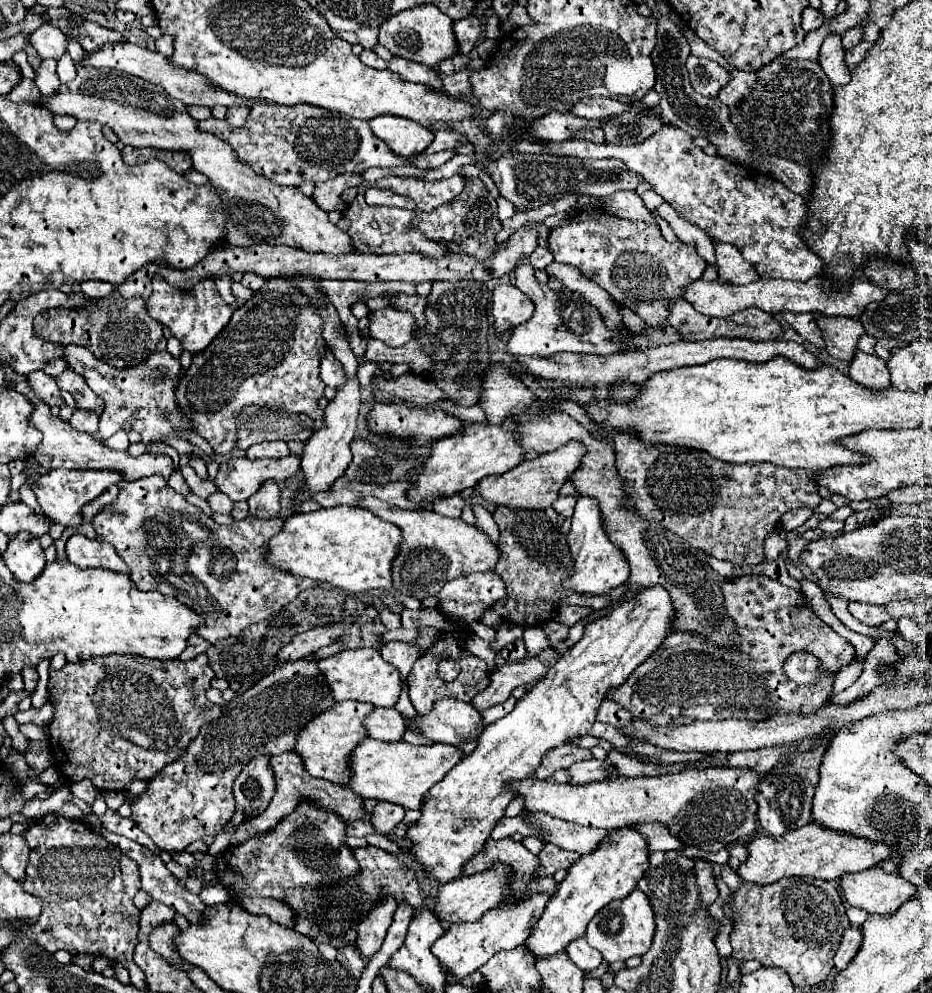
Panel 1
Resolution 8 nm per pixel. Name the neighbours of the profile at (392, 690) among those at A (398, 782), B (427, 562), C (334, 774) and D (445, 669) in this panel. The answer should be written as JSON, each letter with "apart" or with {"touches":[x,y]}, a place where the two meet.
{"A":"apart","B":"apart","C":{"touches":[358,700]},"D":"apart"}

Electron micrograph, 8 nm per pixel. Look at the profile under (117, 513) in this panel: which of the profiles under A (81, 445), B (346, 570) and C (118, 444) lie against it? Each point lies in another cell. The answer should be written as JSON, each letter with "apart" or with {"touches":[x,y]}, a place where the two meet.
{"A":{"touches":[146,476]},"B":{"touches":[292,572]},"C":"apart"}

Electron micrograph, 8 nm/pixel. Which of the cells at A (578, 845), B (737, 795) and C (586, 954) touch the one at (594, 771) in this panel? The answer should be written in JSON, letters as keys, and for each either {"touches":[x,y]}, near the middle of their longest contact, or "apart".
{"A":"apart","B":{"touches":[589,783]},"C":"apart"}

